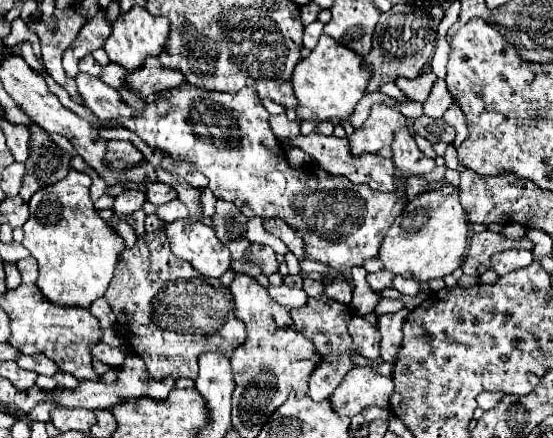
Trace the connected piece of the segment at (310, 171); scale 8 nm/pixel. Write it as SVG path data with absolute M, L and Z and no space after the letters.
M79 73L79 93L83 103L99 119L113 119L121 127L137 133L149 147L163 149L177 161L193 163L209 179L209 189L215 193L215 197L233 203L245 217L279 217L289 227L297 225L305 241L307 257L313 261L321 261L323 265L333 267L345 275L351 275L351 267L361 265L365 259L377 257L377 249L381 247L381 241L389 231L391 221L405 211L407 199L397 197L395 193L379 193L369 189L367 185L353 185L347 177L329 175L315 163L291 167L283 155L281 143L269 127L269 113L263 109L255 87L243 87L239 93L229 95L183 83L177 89L157 93L157 99L147 103L145 109L139 111L127 105L119 97L119 91L103 83L99 77Z

